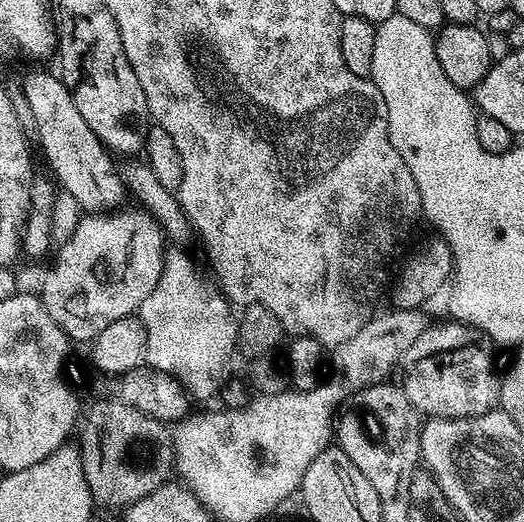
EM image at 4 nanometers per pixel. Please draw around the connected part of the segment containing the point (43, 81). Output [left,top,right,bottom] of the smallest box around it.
[23,70,126,212]

